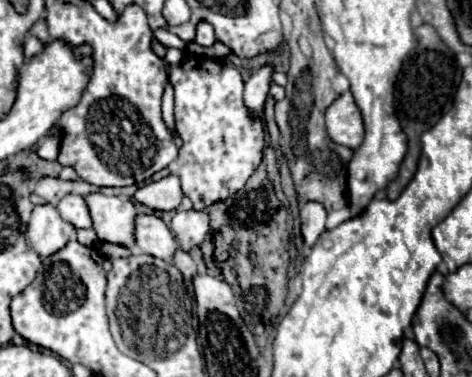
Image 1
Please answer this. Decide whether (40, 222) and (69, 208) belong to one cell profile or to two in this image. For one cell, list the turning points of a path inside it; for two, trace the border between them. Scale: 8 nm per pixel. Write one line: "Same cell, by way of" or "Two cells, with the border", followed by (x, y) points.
Two cells, with the border (57, 207), (60, 216), (62, 216), (64, 220), (67, 220), (70, 224), (72, 224), (72, 226), (74, 226), (74, 228), (77, 229)

